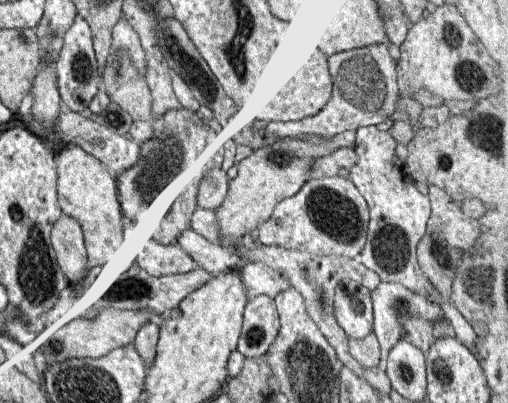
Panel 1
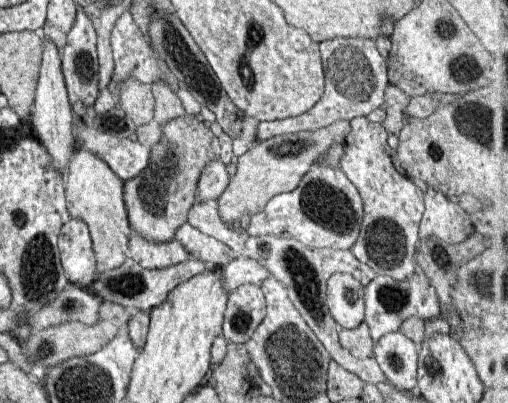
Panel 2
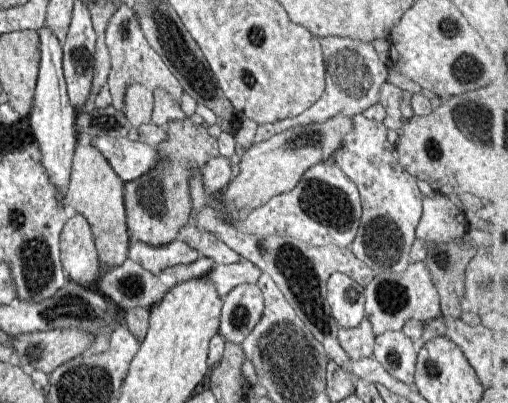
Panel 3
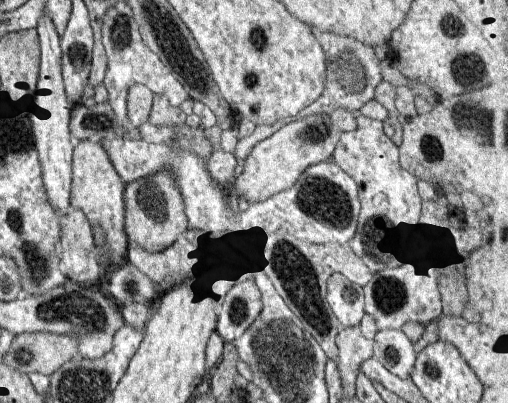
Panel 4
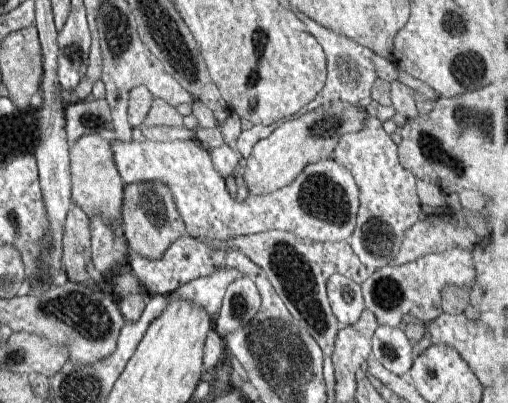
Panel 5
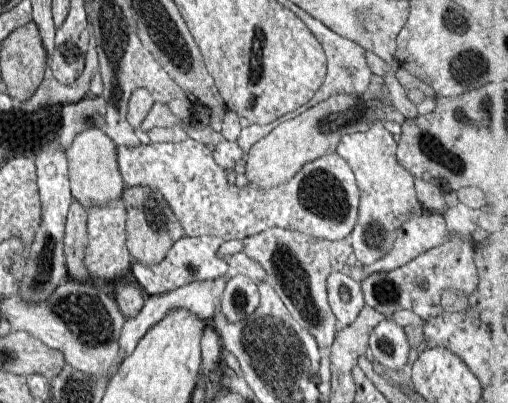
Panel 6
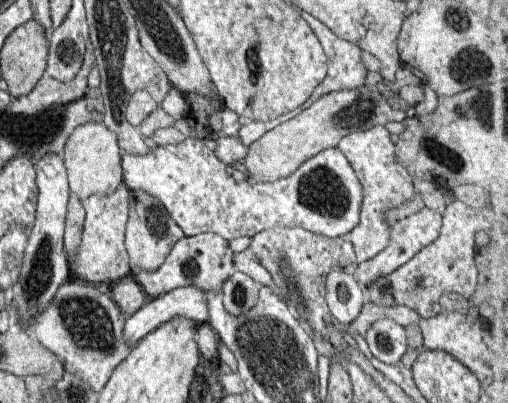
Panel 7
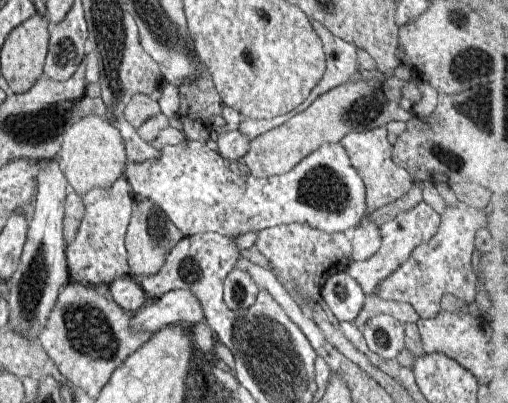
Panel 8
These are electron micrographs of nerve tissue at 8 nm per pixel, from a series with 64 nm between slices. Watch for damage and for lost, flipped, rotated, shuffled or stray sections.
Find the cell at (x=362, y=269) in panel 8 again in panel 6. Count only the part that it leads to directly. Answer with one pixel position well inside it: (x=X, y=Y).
(x=428, y=231)

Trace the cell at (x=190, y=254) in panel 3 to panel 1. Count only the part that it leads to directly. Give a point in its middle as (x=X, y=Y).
(x=158, y=259)

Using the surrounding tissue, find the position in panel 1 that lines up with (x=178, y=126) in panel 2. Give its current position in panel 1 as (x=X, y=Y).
(x=174, y=123)

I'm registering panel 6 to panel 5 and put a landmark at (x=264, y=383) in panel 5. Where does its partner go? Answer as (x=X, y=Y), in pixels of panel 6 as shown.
(x=264, y=383)

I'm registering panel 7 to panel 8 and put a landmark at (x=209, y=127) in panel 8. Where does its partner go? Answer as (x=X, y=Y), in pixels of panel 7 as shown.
(x=209, y=127)

